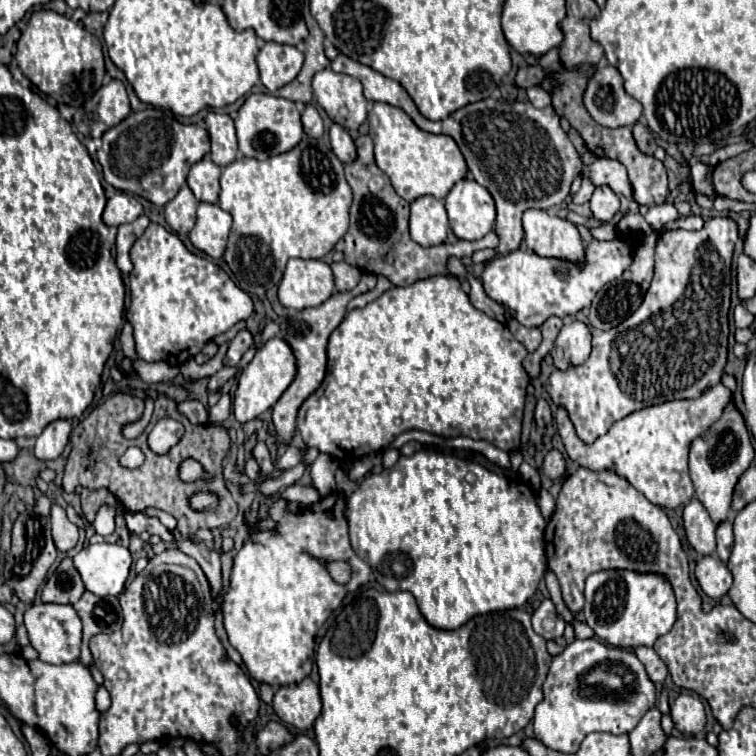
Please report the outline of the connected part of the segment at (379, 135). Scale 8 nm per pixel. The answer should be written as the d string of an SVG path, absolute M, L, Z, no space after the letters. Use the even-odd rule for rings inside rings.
M373 103L367 121L369 137L375 143L377 167L389 175L391 185L401 199L409 203L421 195L443 199L449 189L467 175L467 165L457 143L447 135L433 135L419 129L403 109L389 103Z

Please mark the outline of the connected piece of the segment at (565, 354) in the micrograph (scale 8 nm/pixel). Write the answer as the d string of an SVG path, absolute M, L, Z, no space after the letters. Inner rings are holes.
M571 321L561 327L551 357L557 369L567 369L571 365L581 365L591 353L591 331L581 321Z

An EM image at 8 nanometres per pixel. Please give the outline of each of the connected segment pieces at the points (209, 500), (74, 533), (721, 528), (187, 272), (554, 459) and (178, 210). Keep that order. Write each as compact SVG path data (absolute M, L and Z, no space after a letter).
M195 493L193 497L191 497L191 505L195 507L195 509L215 509L217 507L217 497L213 495L213 493Z
M51 505L51 531L53 531L53 541L57 551L67 553L77 545L79 529L67 519L65 509L59 505Z
M729 519L721 521L717 525L717 555L721 561L727 561L729 559L729 553L731 553L731 545L733 545L733 523Z
M151 223L133 243L129 257L133 261L131 305L125 317L135 329L135 355L141 361L165 361L179 367L195 357L207 341L253 313L251 297L219 265L191 253L175 233L157 223Z
M551 449L545 459L543 459L543 473L549 477L549 479L559 479L563 477L565 473L565 459L563 455L557 451L557 449Z
M183 185L179 189L179 193L175 195L175 199L171 199L165 205L165 219L167 225L177 231L179 235L187 235L193 225L195 225L195 209L197 209L199 201L193 197L191 189L187 185Z

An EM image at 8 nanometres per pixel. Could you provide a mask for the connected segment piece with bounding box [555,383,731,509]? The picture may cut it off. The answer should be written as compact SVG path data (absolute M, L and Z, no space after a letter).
M717 383L715 387L703 391L703 395L697 399L675 399L639 409L613 423L611 429L605 435L597 437L591 445L583 443L577 437L565 407L557 409L555 421L565 451L577 465L593 471L611 469L617 475L625 477L653 505L675 509L677 505L685 505L695 493L687 467L689 445L695 437L705 433L705 429L709 429L709 425L713 425L717 417L721 417L729 399L731 391L723 383Z

